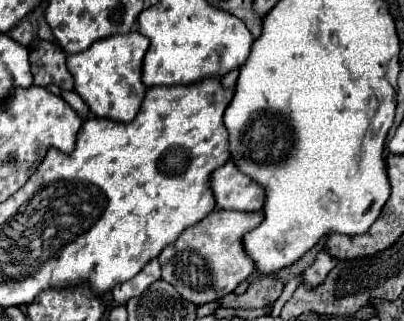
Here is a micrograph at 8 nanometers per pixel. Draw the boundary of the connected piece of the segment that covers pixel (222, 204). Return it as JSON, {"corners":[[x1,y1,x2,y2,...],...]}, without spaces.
{"corners":[[227,162,211,176,217,206,223,210,255,212,263,208,263,186,247,178,233,162]]}

